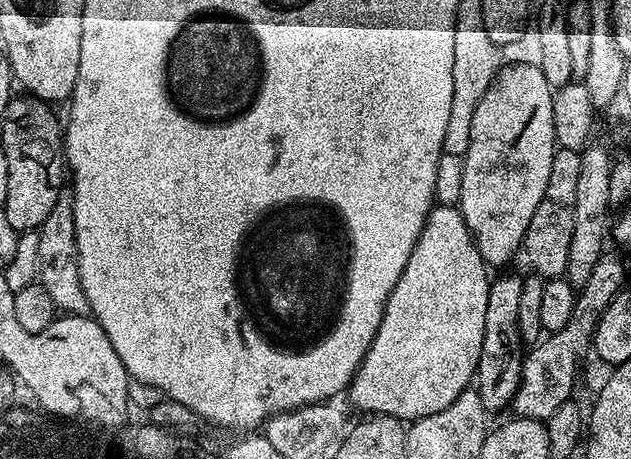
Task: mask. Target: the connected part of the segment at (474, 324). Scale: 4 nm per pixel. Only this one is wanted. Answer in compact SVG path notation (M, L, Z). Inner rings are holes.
M434 204L433 208L429 210L429 216L425 219L424 227L421 228L419 239L407 259L407 267L403 267L403 275L399 275L399 283L395 283L395 287L387 299L385 314L379 323L375 339L361 360L361 366L357 368L356 375L349 383L347 397L353 400L354 407L369 409L365 411L380 411L386 417L397 417L402 423L412 423L421 417L435 415L435 411L443 411L443 407L451 407L451 403L455 403L455 399L459 399L462 391L470 388L477 371L479 355L483 347L483 319L487 316L487 295L489 294L490 280L490 270L483 258L480 257L473 236L469 232L468 225L458 206Z

